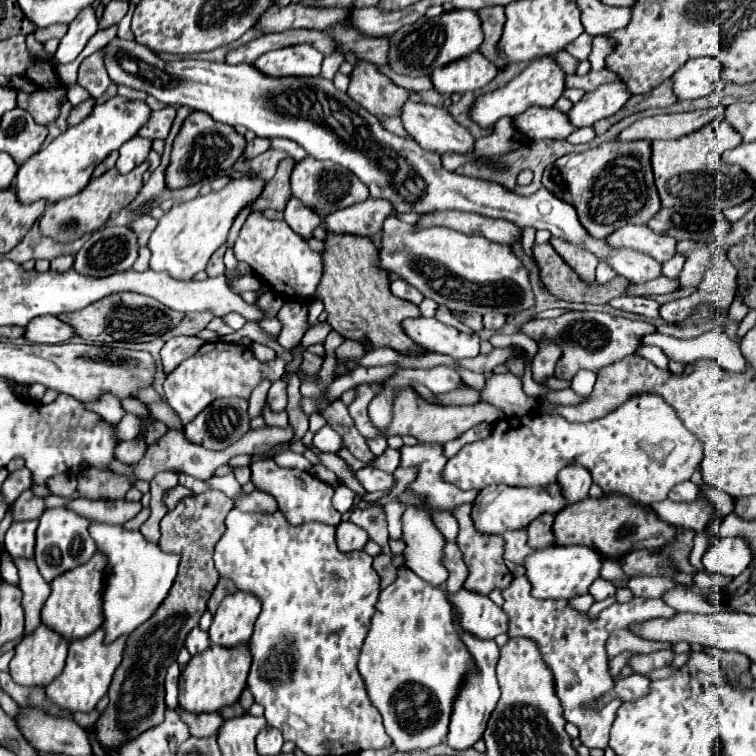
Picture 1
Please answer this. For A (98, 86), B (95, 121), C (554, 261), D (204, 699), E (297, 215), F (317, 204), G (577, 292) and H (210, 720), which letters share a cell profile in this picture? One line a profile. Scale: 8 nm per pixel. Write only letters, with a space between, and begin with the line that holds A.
A
B
C G
D
E
F
H

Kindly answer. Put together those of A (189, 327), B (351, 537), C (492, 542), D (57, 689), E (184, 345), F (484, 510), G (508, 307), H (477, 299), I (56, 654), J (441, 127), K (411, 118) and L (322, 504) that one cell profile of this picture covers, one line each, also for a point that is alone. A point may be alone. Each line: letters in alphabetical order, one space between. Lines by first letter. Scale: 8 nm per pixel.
A
B
C
D
E
F
G H
I
J K
L

